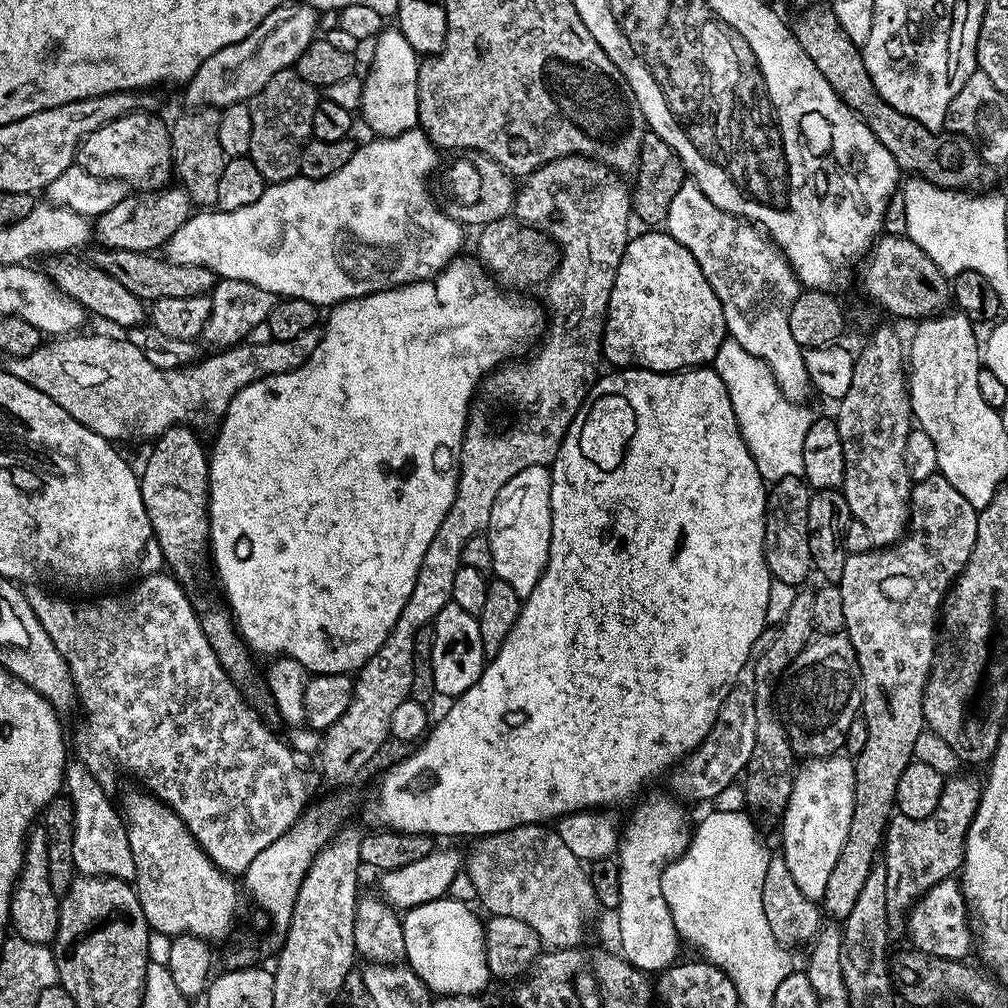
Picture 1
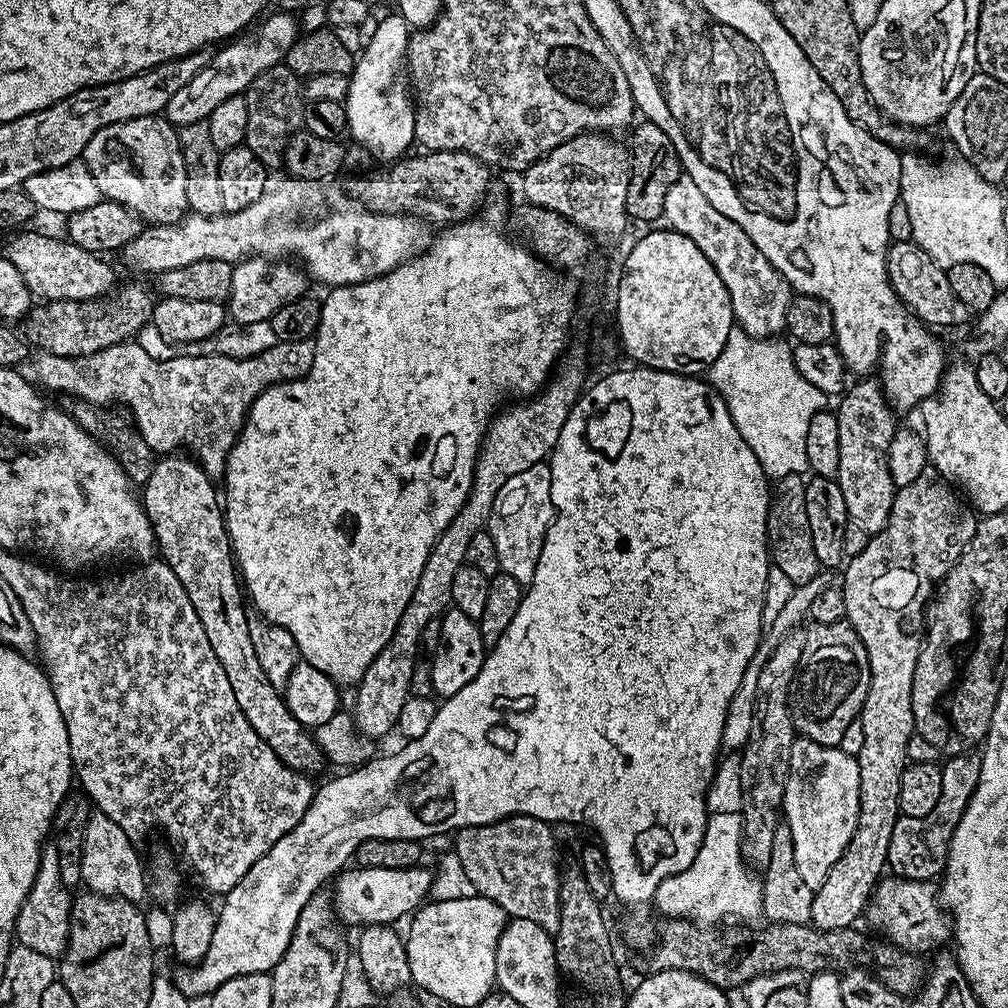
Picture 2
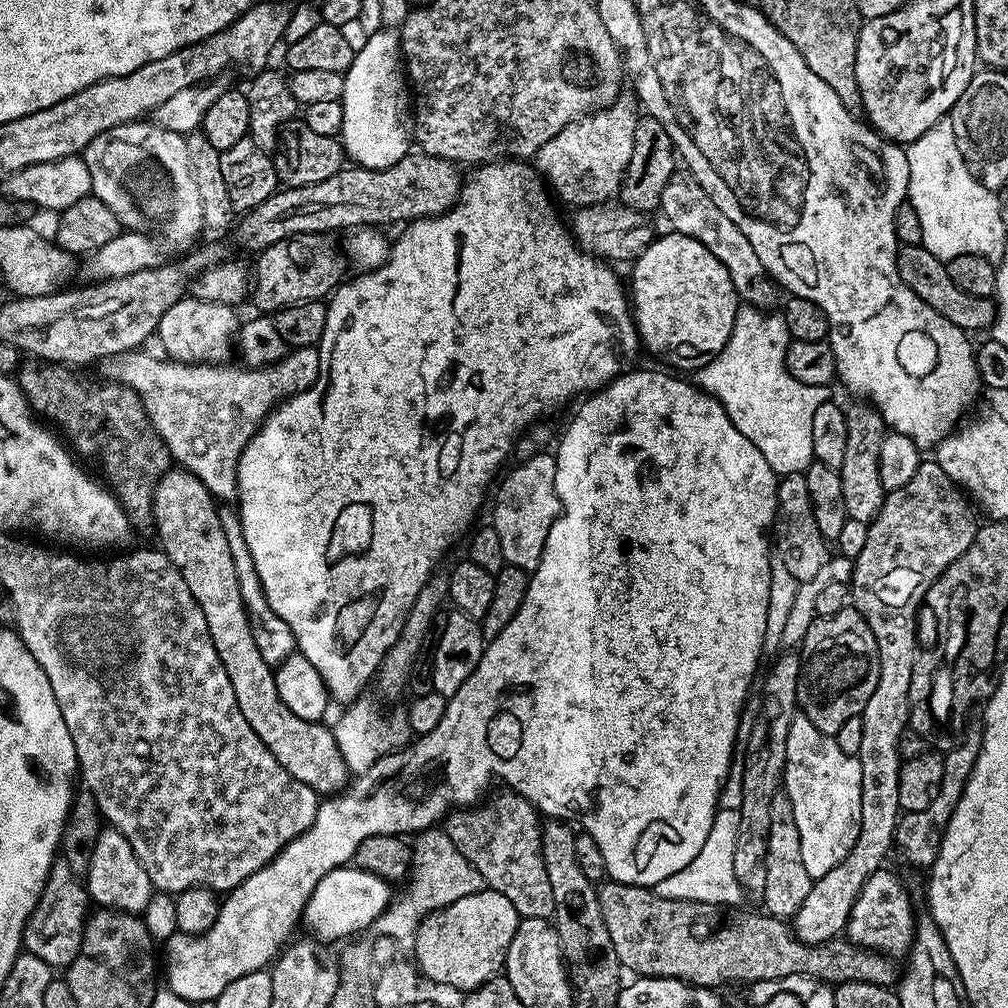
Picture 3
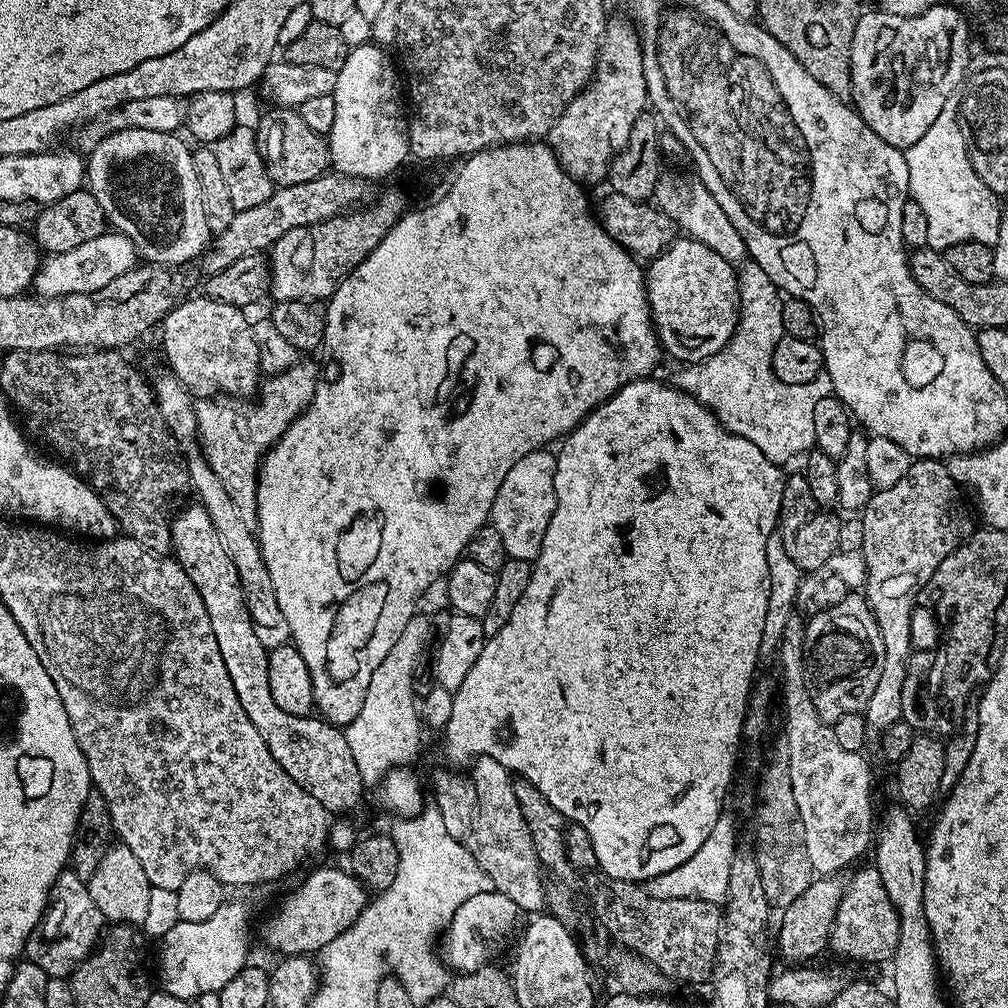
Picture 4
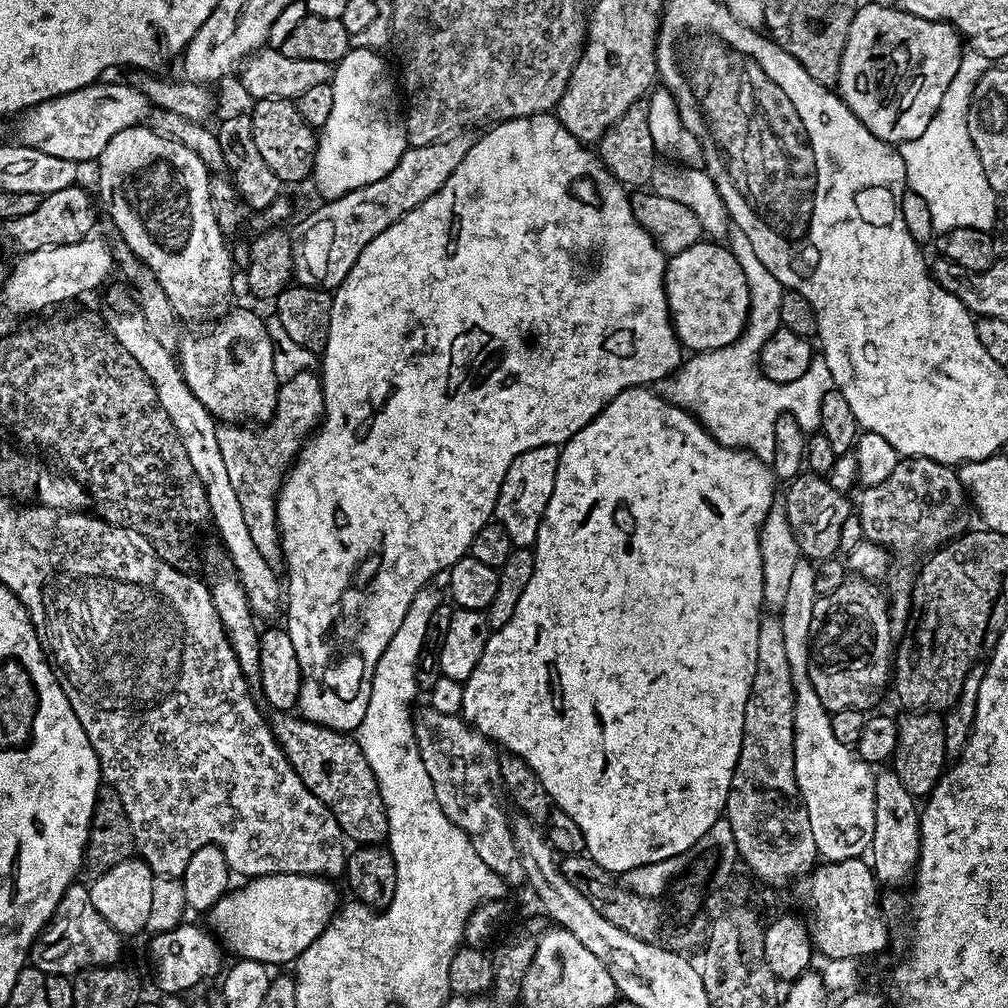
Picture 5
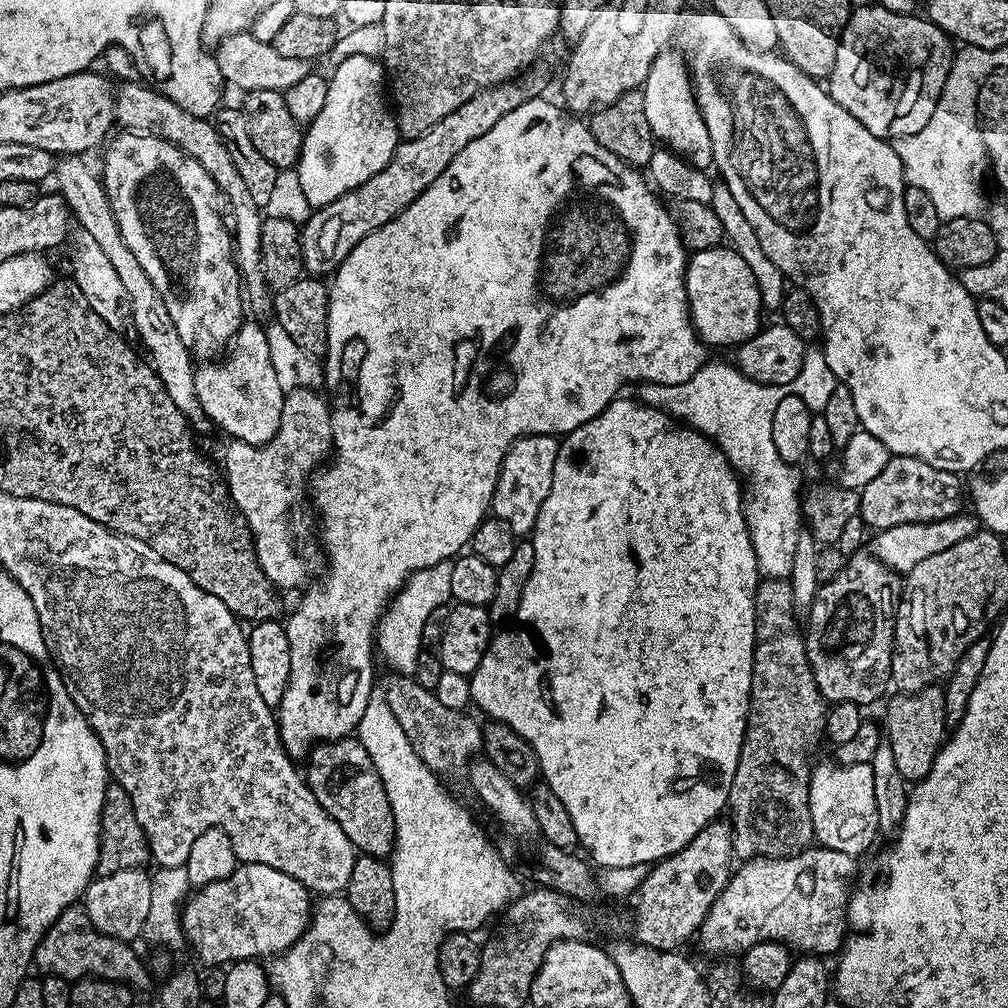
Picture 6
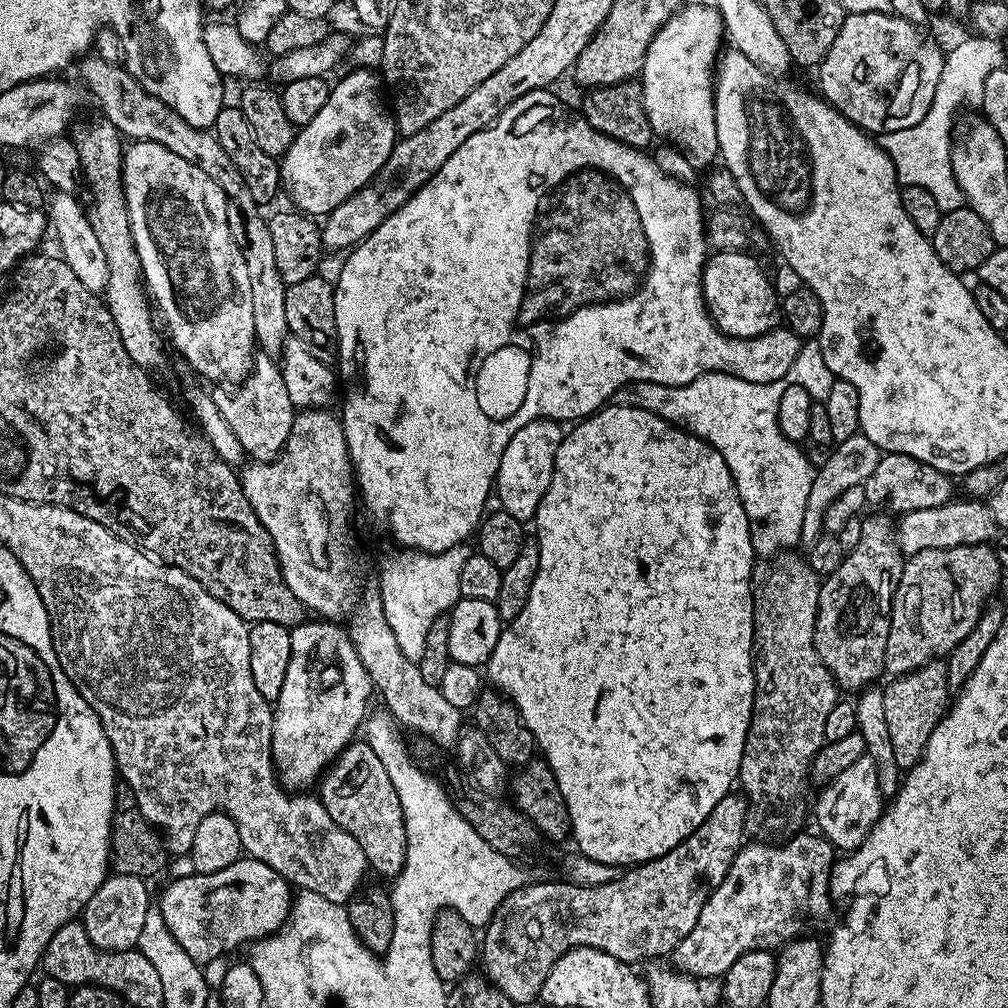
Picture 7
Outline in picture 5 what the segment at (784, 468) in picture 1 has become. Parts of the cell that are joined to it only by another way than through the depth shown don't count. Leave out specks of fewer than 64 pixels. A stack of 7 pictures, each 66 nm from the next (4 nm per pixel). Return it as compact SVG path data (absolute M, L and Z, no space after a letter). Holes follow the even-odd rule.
M761 259L738 260L738 266L742 266L742 270L746 274L746 286L750 290L748 325L744 327L743 334L734 342L730 342L730 346L689 355L671 376L657 380L654 390L663 400L668 400L671 404L676 404L679 408L684 408L692 416L695 416L696 421L722 446L745 449L768 462L775 454L774 426L780 416L791 413L800 425L815 425L820 415L822 398L827 392L833 391L834 385L831 381L830 370L822 358L813 359L810 370L806 370L806 374L802 374L802 378L789 384L779 384L764 376L764 371L760 369L760 351L766 346L769 338L782 327L780 323L782 298L786 289L778 282L778 278L774 278L774 274L770 274L770 270L762 263Z

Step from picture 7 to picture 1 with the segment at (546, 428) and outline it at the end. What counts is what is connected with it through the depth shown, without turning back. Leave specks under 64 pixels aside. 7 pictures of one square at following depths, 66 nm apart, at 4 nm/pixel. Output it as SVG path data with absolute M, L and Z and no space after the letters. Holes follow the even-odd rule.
M526 466L526 470L518 470L506 486L498 494L494 502L494 510L490 510L490 522L486 533L490 542L490 554L494 554L492 572L495 579L506 582L506 586L514 589L514 594L526 598L538 586L544 568L548 564L550 554L550 534L552 533L552 507L550 506L550 490L552 489L552 473L545 466Z

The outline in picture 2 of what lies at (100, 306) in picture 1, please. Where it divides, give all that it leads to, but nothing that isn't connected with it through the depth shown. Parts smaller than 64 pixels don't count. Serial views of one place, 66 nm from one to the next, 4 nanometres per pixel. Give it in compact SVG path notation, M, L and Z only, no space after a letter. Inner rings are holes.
M24 230L13 235L8 244L6 259L22 274L22 282L40 302L54 300L98 300L117 287L116 272L107 264L103 255L82 250L67 238L43 236L40 232Z

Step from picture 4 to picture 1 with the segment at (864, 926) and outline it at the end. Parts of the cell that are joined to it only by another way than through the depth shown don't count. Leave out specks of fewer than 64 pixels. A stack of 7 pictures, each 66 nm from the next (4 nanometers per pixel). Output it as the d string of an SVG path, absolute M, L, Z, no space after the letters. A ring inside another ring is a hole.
M949 878L938 882L934 887L921 896L915 904L912 905L907 913L908 919L908 936L911 947L917 948L920 952L925 952L931 956L938 958L946 958L947 960L964 960L967 952L974 948L974 932L970 927L970 913L968 904L964 901L964 891L960 889L959 879Z

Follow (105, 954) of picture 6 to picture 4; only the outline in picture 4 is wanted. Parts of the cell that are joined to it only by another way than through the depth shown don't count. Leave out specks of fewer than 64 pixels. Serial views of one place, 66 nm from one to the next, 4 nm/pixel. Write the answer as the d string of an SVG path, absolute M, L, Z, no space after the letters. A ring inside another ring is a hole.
M70 870L62 871L52 887L50 907L26 942L24 956L27 963L38 966L48 977L68 978L97 947L105 928L102 910L94 906L86 881Z

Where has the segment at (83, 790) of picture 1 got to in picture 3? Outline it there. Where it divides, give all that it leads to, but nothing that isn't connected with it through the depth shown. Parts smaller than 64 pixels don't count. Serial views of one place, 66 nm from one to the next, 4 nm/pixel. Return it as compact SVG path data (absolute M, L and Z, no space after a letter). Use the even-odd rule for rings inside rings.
M111 826L101 831L94 846L94 854L86 873L86 887L89 897L95 903L97 900L101 909L113 909L122 913L143 914L154 895L150 874L142 870L142 862L138 862L130 842L126 842L121 832Z

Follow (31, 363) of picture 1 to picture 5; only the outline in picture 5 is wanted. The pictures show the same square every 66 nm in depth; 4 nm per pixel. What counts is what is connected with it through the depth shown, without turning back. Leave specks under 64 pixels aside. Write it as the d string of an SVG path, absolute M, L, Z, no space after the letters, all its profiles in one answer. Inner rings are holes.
M315 371L294 374L294 378L283 381L276 389L276 409L257 432L251 432L251 427L241 426L236 422L228 422L217 427L217 438L219 449L222 450L222 461L227 469L227 477L230 478L234 491L238 494L239 505L242 508L243 517L250 530L250 536L258 546L258 552L266 562L276 566L281 563L282 553L278 543L276 530L276 496L280 492L280 485L283 484L285 475L296 455L300 453L300 447L304 441L317 431L324 414L324 386L321 377Z

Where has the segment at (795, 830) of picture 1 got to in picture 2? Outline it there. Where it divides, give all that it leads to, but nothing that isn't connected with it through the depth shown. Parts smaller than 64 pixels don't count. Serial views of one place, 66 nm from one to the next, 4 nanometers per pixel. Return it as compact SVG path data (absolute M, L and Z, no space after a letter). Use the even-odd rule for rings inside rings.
M797 735L790 750L790 770L782 805L782 820L794 842L794 866L806 886L817 889L826 882L830 866L842 858L842 850L858 826L860 805L860 761L838 746L827 748Z

